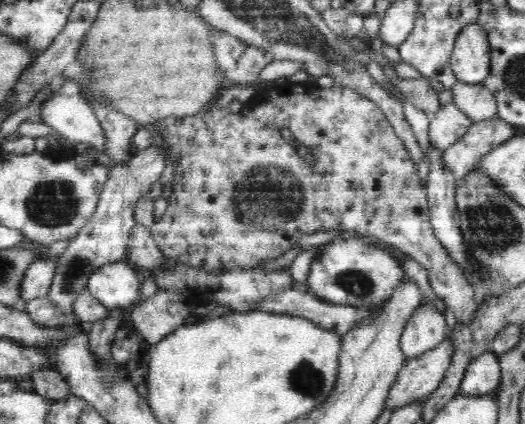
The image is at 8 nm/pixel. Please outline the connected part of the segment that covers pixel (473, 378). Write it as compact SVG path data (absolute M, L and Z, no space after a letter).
M493 351L484 352L476 357L465 370L459 393L480 396L498 391L502 383L499 363L499 357Z

